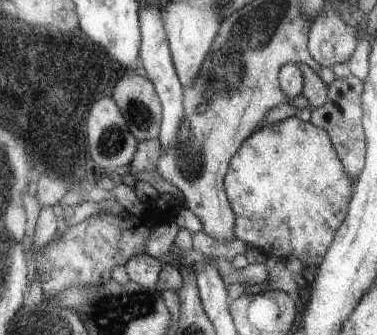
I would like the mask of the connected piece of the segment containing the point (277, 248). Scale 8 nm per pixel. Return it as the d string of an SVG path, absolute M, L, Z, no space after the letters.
M292 116L282 121L265 125L262 129L257 129L243 142L241 149L234 155L233 161L230 162L230 167L225 177L225 189L234 210L234 232L237 239L241 239L249 248L255 247L263 254L267 253L267 255L279 257L281 261L285 258L284 255L293 252L301 257L308 268L314 269L323 263L327 250L333 245L334 235L337 233L339 226L346 221L346 214L349 212L350 207L349 199L354 193L354 181L351 180L350 175L346 172L342 160L339 159L334 143L330 139L330 134L323 128L315 127L315 124L310 121L300 121L297 116Z

